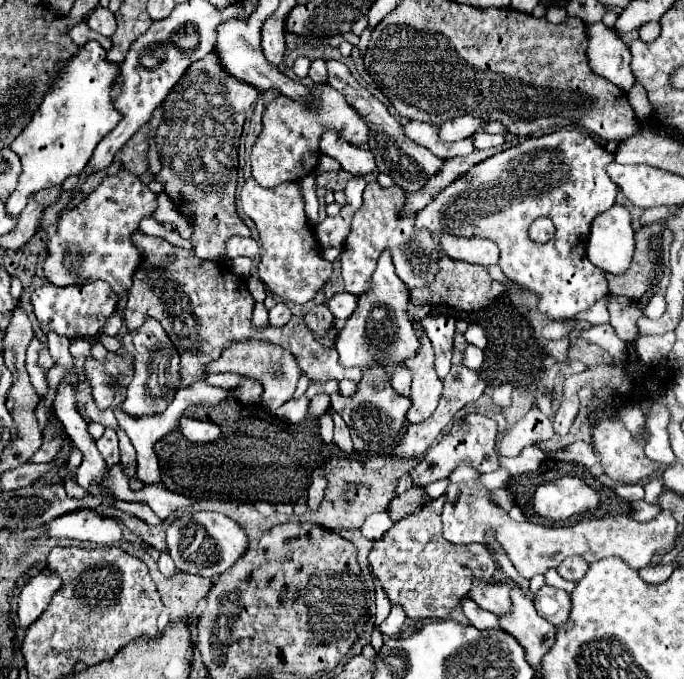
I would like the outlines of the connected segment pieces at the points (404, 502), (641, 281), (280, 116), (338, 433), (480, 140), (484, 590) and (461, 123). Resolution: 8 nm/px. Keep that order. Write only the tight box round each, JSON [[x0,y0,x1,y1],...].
[[388,488,426,522],[606,222,666,300],[250,84,370,188],[328,408,352,456],[472,132,504,148],[468,582,510,616],[440,116,488,142]]

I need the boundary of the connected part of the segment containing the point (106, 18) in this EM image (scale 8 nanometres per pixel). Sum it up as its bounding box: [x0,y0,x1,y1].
[88,6,116,36]

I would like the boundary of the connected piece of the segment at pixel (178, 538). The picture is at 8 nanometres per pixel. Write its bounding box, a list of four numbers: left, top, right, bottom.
[168,512,248,576]

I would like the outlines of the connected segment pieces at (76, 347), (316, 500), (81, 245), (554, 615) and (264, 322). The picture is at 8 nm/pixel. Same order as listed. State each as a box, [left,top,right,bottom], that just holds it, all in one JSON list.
[[70,340,90,360],[308,474,326,510],[44,170,156,300],[534,586,570,628],[252,304,268,328]]

